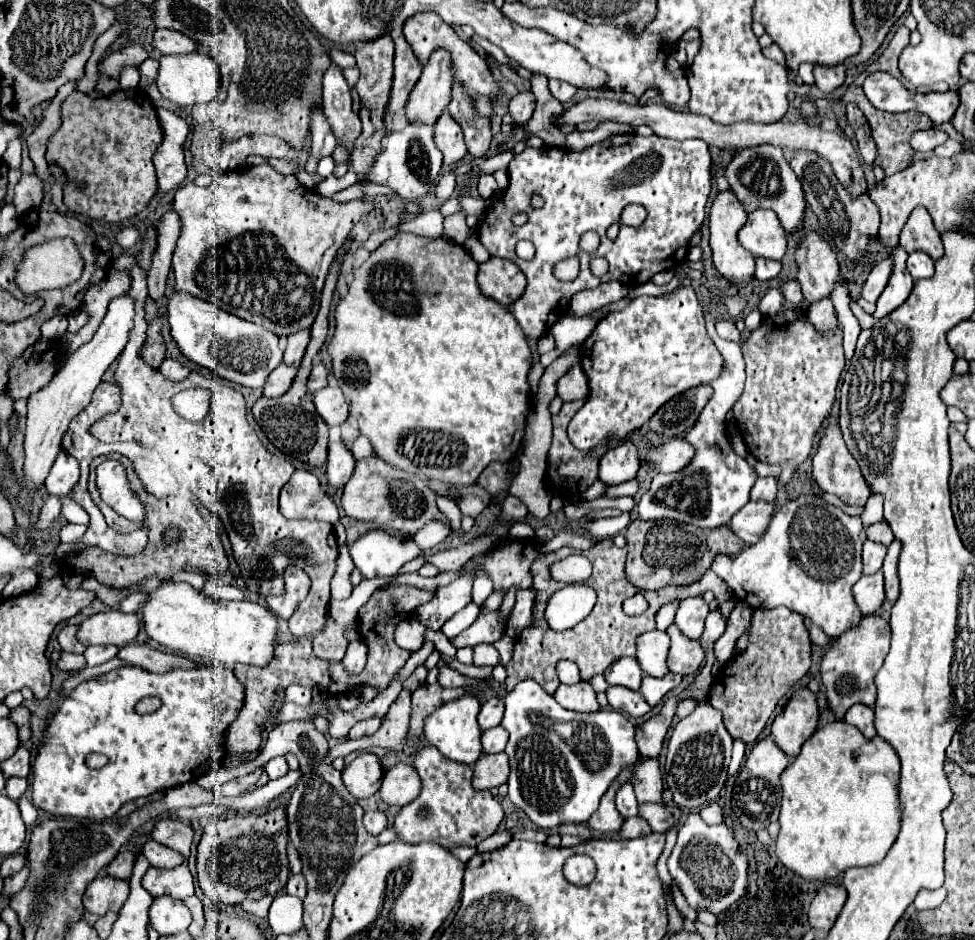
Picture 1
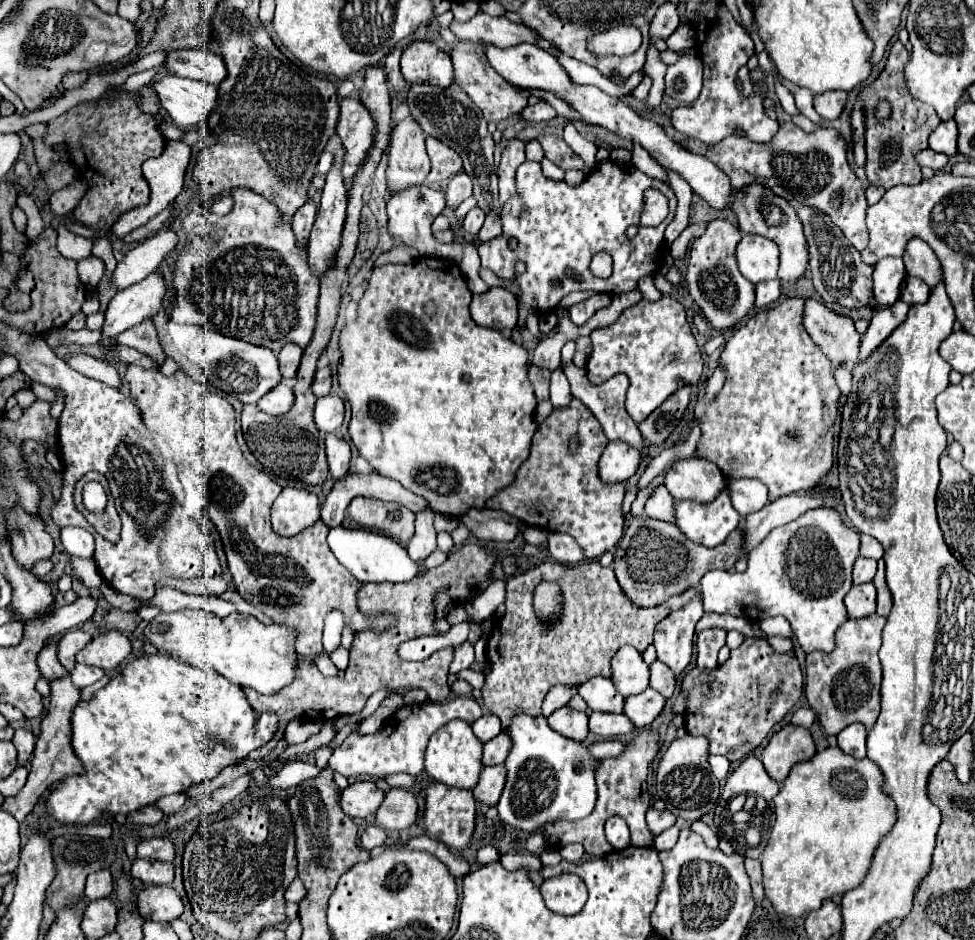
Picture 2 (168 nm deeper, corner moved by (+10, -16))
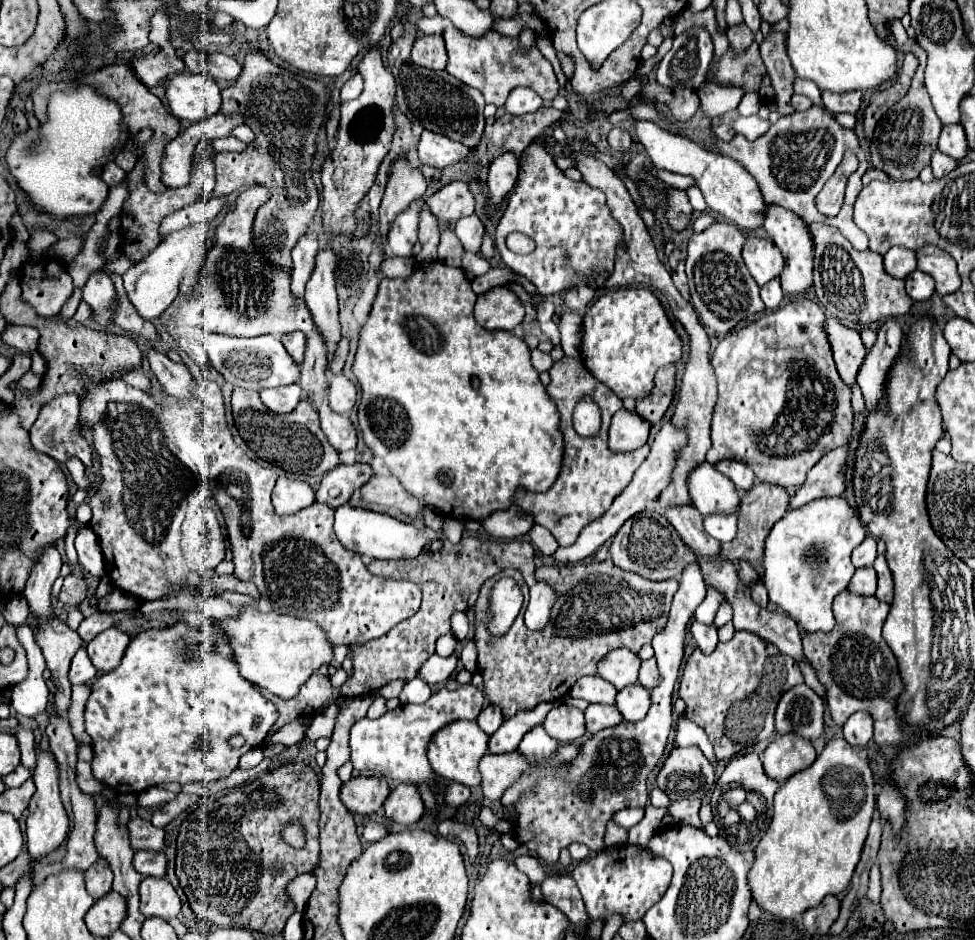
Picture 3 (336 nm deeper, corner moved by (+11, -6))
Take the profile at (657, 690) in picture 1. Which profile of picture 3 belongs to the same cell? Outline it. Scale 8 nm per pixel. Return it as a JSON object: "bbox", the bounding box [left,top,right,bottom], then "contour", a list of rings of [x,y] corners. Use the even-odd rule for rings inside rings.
{"bbox":[616,684,652,722],"contour":[[[642,684],[626,686],[616,696],[616,708],[622,712],[624,720],[630,720],[630,722],[642,720],[650,706],[652,706],[650,690],[646,690]]]}

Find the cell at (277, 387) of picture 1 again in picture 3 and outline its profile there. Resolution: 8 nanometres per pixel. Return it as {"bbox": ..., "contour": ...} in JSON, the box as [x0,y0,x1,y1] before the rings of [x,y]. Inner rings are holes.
{"bbox":[260,384,300,414],"contour":[[[290,384],[290,386],[282,386],[282,388],[274,388],[274,390],[262,390],[260,398],[270,410],[288,414],[300,402],[300,386]]]}

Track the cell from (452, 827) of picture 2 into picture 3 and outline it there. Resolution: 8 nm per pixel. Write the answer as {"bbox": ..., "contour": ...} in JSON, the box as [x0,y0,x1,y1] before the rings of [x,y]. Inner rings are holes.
{"bbox":[444,784,470,806],"contour":[[[450,784],[446,790],[444,790],[444,802],[448,806],[462,806],[466,800],[470,798],[470,790],[462,784]]]}

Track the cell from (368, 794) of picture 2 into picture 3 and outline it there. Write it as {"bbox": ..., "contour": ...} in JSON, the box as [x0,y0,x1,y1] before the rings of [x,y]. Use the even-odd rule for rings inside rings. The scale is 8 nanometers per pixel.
{"bbox":[340,776,390,814],"contour":[[[358,776],[348,780],[340,790],[340,800],[352,814],[374,814],[390,794],[388,782],[376,776]]]}

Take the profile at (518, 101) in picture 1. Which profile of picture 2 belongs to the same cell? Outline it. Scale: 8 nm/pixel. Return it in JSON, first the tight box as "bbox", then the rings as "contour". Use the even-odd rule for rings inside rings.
{"bbox":[499,140,525,204],"contour":[[[509,140],[501,162],[499,162],[499,200],[505,204],[515,196],[515,172],[525,162],[525,144],[519,140]]]}

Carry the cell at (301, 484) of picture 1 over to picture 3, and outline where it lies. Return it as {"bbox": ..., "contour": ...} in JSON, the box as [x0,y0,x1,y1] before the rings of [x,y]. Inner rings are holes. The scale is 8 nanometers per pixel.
{"bbox":[272,476,316,516],"contour":[[[280,476],[274,492],[272,492],[272,504],[276,508],[276,514],[286,516],[286,514],[296,514],[308,506],[312,506],[316,502],[314,498],[314,490],[295,478]]]}

